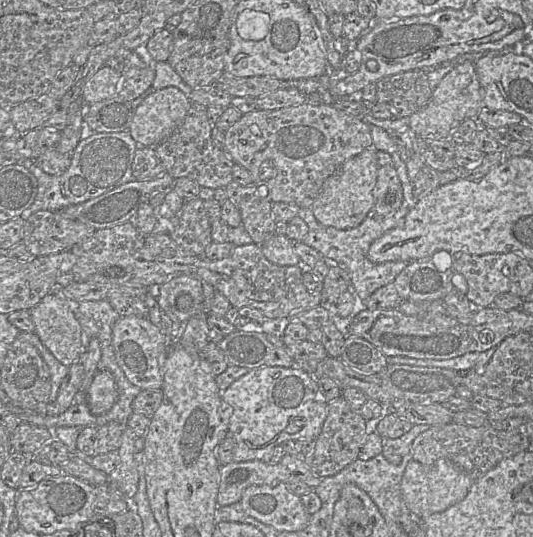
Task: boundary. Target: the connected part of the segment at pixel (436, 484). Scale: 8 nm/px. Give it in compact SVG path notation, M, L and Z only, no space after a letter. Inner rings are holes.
M440 458L431 466L411 460L401 481L401 493L408 509L416 516L426 518L464 500L473 483L472 477L448 458Z

